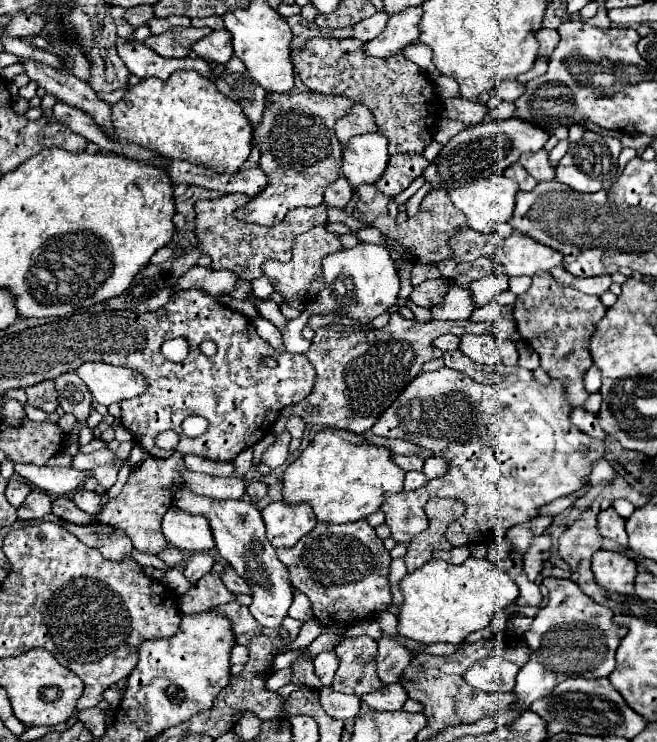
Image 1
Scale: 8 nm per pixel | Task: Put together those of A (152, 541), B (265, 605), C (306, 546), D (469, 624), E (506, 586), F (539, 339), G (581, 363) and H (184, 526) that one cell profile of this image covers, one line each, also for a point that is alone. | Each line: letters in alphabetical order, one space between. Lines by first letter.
A
B
C
D E
F G
H

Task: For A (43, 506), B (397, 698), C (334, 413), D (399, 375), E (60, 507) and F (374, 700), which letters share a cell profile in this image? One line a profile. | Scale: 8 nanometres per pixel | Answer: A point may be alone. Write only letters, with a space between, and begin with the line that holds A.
A
B F
C D
E

